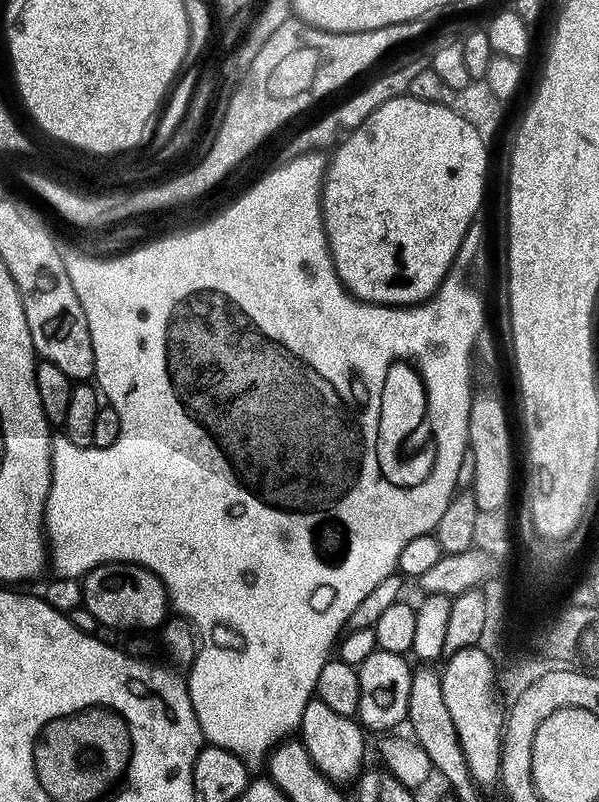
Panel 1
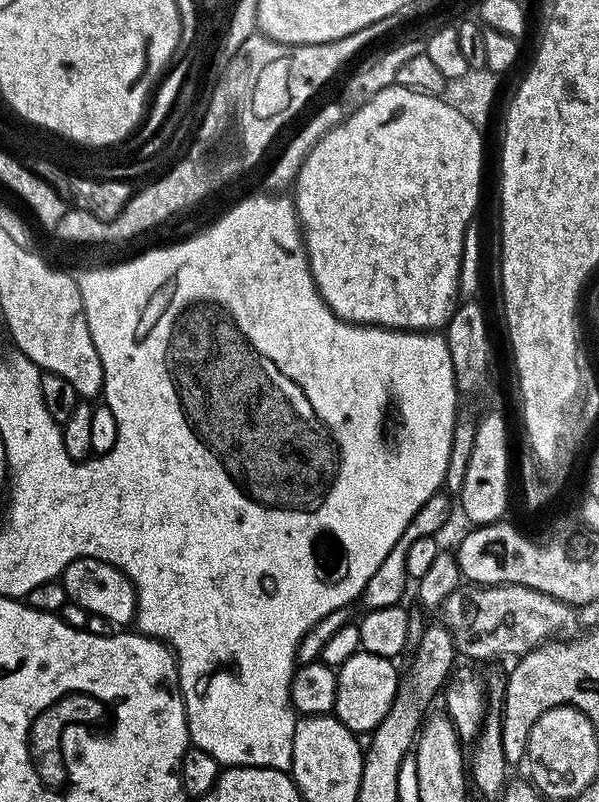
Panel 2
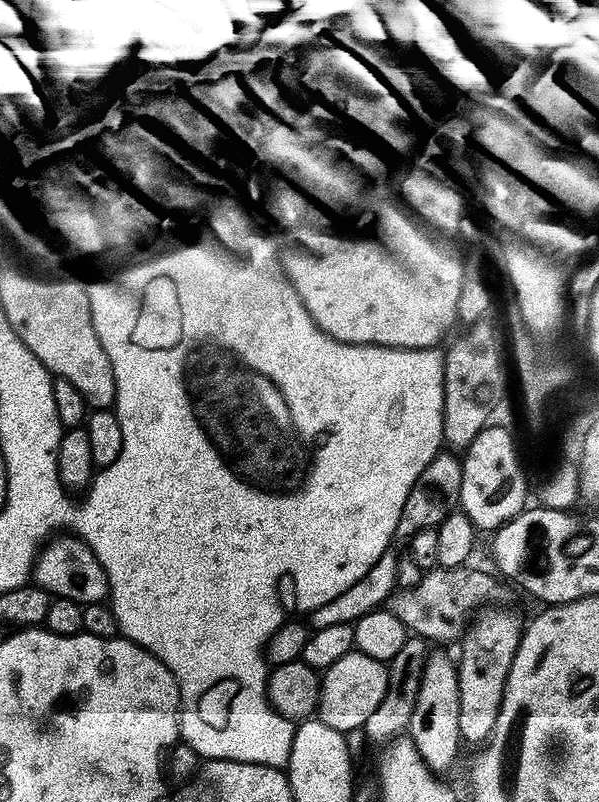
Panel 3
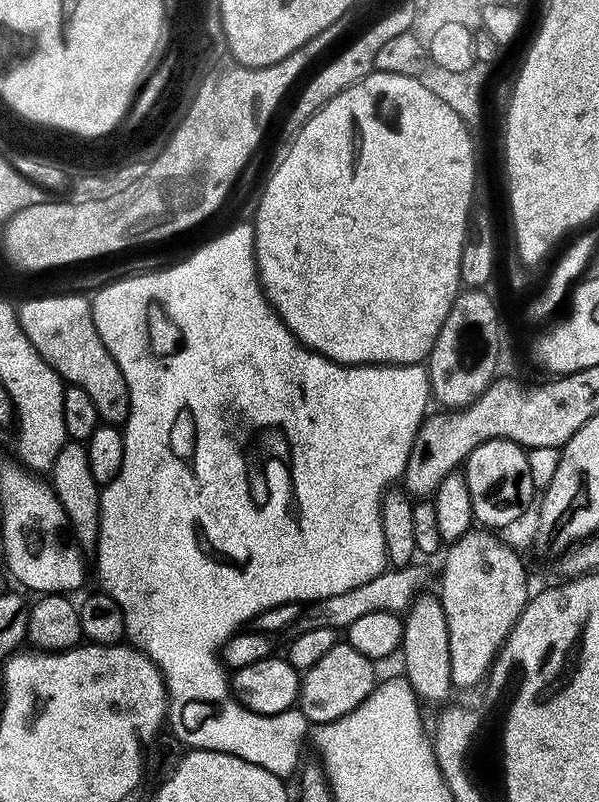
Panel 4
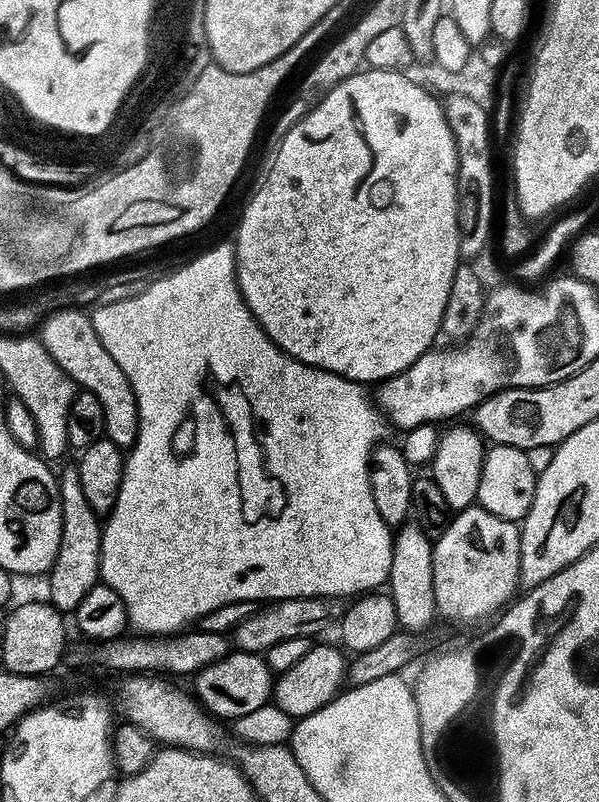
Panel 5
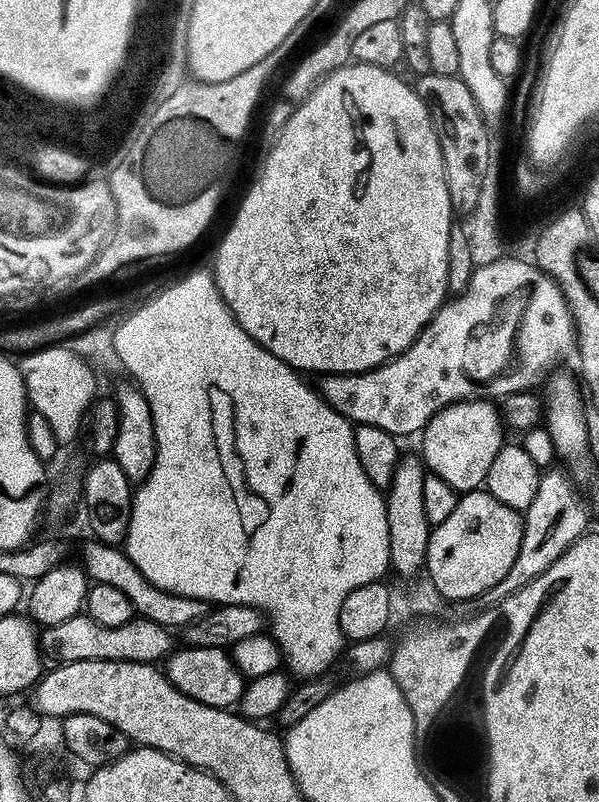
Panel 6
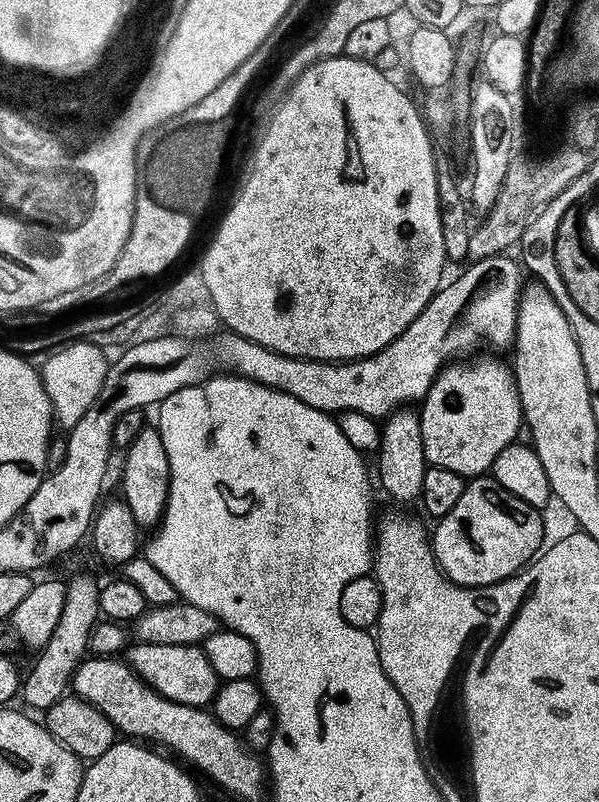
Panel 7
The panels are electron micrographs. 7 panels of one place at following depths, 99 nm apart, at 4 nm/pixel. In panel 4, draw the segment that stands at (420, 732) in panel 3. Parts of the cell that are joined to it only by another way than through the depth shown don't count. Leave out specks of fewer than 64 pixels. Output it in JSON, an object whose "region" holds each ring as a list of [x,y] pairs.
{"region":[[[421,594],[409,606],[404,622],[403,679],[414,690],[416,699],[428,704],[443,705],[448,695],[454,692],[450,674],[450,634],[446,626],[446,614],[435,595]]]}

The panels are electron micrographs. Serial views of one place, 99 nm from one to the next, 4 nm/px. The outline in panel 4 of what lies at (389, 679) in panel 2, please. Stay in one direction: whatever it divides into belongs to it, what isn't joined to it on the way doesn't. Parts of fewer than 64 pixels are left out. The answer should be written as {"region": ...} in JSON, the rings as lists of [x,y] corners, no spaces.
{"region":[[[338,642],[334,646],[330,646],[330,652],[323,655],[318,662],[314,662],[314,666],[310,666],[310,670],[303,672],[300,677],[298,710],[304,715],[305,721],[312,726],[329,724],[346,714],[350,714],[350,710],[359,708],[364,699],[377,686],[376,668],[377,665],[368,660],[366,654],[358,654],[358,650],[354,650],[354,646],[350,646],[346,642]]]}

